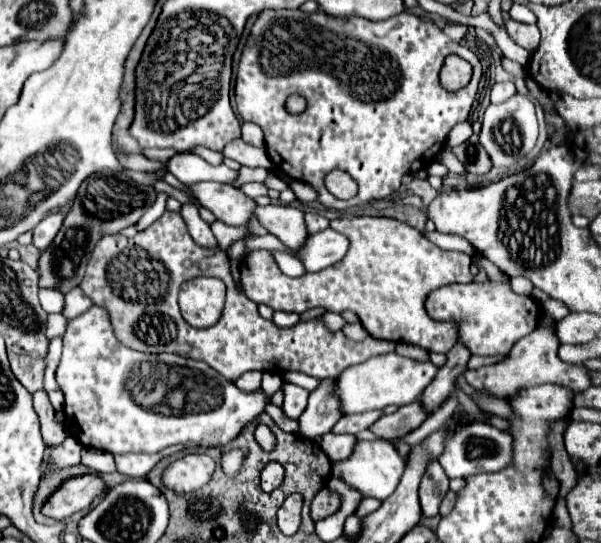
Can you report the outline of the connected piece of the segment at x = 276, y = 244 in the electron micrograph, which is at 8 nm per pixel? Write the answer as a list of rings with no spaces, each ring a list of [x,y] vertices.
[[[270,233],[256,237],[256,240],[246,240],[246,250],[244,250],[244,254],[246,254],[246,252],[252,252],[252,248],[284,251],[298,257],[296,250],[288,248],[276,236]]]

